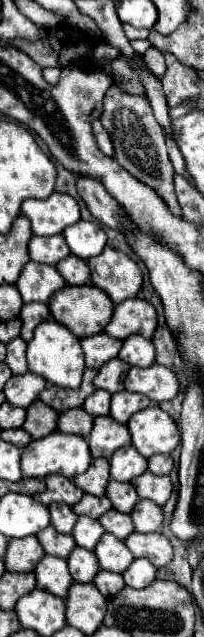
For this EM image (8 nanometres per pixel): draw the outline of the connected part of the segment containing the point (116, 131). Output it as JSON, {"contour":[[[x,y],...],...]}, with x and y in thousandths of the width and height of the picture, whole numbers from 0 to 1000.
{"contour":[[[564,133],[534,137],[534,143],[525,143],[515,155],[505,155],[495,193],[544,212],[544,221],[554,221],[554,231],[564,231],[564,250],[662,281],[681,281],[691,287],[740,294],[819,319],[828,331],[858,341],[897,344],[897,331],[887,331],[887,325],[868,319],[868,309],[858,309],[858,300],[848,300],[858,268],[848,268],[848,259],[828,253],[799,203],[770,193],[730,162],[623,162],[632,155],[652,155],[652,152],[603,149],[613,162],[593,162],[593,146],[583,146],[583,137],[564,137]]]}

